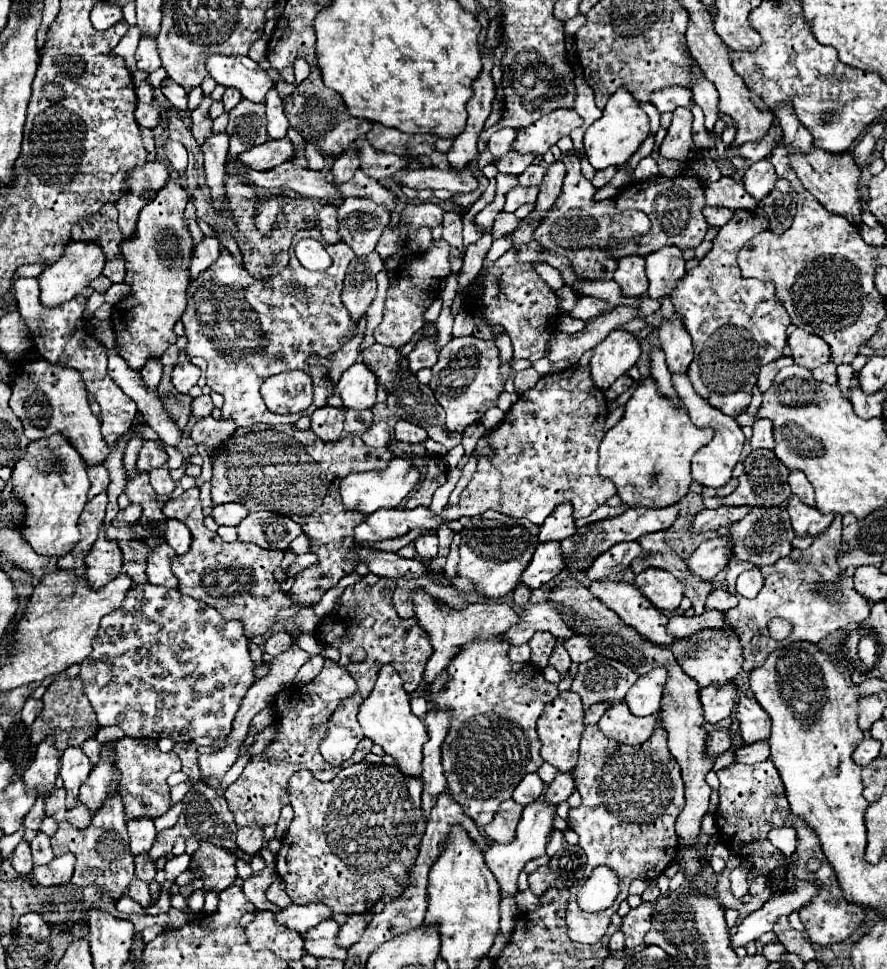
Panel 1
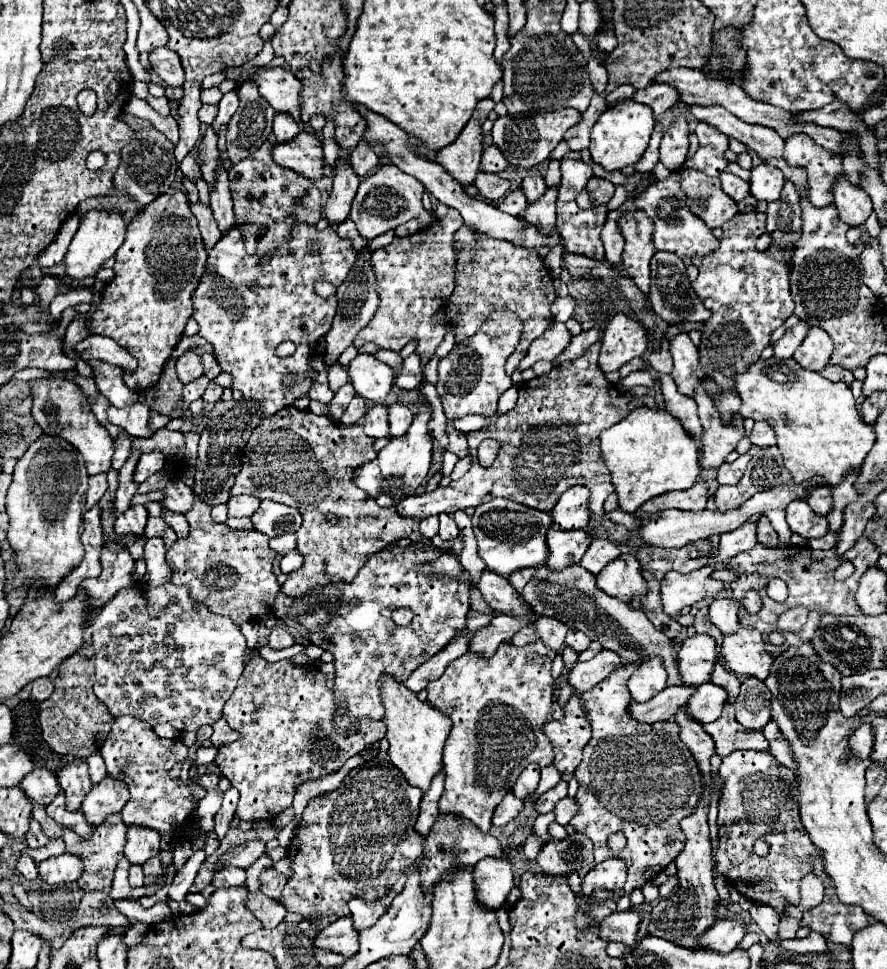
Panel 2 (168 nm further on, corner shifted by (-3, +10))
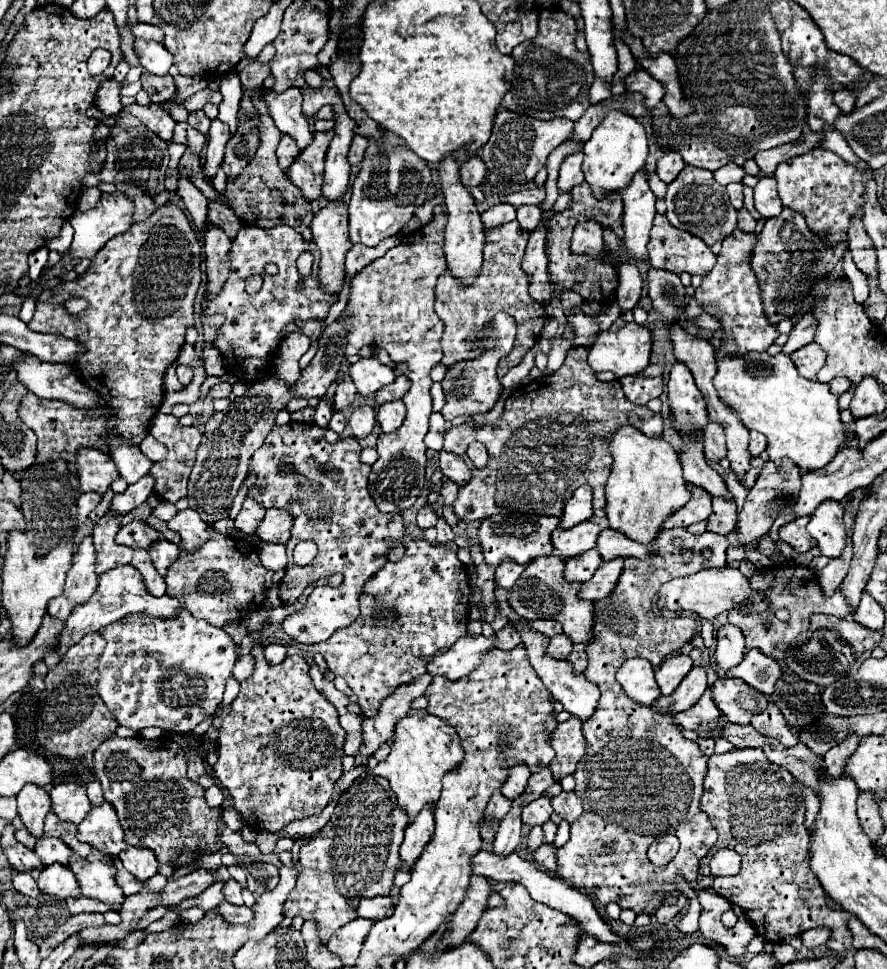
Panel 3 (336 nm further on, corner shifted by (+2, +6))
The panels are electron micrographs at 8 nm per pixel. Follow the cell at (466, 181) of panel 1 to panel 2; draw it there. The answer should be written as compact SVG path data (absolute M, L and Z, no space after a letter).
M477 173L477 179L473 183L479 193L489 201L499 201L509 191L509 181L495 175L495 173Z

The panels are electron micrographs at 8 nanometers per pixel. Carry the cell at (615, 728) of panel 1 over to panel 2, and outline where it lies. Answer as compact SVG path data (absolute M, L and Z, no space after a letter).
M687 685L665 687L659 695L655 695L645 703L631 701L629 717L635 717L635 721L641 721L641 723L657 723L657 721L671 719L679 707L687 705L691 695L693 695L693 687L687 687Z

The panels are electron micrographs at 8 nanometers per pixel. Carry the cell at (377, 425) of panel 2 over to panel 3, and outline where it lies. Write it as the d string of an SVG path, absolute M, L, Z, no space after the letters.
M360 405L360 407L356 407L354 411L352 411L352 415L350 415L350 429L352 429L352 433L354 433L354 437L368 437L370 435L370 431L374 429L374 423L376 423L376 419L374 419L374 409L370 407L370 405Z

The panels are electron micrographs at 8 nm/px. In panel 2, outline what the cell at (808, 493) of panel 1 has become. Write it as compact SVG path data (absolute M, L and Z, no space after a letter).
M819 485L817 489L809 489L809 497L805 501L811 505L811 509L819 515L827 515L831 509L831 491Z

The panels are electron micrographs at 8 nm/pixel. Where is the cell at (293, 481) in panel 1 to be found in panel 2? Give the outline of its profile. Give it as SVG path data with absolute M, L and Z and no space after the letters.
M287 405L279 413L269 419L263 419L261 425L251 433L249 443L243 451L241 471L235 477L235 485L231 487L233 495L249 493L257 499L271 499L283 505L295 507L303 515L303 525L299 527L297 535L297 549L301 551L305 563L301 569L287 575L287 581L281 585L281 591L289 597L303 597L313 593L317 587L327 583L351 583L361 565L365 561L385 549L387 545L409 537L413 531L413 519L403 519L395 507L379 507L373 497L361 491L357 485L351 483L353 469L375 459L377 453L373 449L373 439L363 433L362 426L335 425L325 415L313 415L309 409L301 411L293 405Z

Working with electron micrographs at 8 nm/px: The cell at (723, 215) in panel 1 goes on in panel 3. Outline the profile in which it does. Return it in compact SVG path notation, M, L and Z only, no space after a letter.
M684 167L680 175L668 185L666 205L668 205L668 213L666 213L668 221L674 227L700 237L706 245L714 245L716 241L722 241L724 237L732 235L736 229L736 209L728 201L726 187L714 181L712 171L698 167Z

